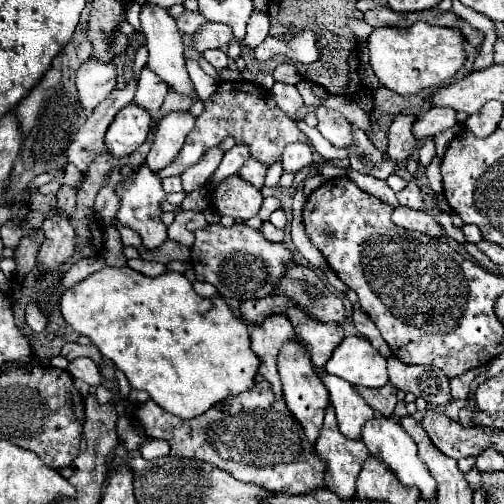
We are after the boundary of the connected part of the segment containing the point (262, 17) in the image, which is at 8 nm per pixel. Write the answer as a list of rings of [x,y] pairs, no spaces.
[[[253,12],[249,22],[247,22],[247,34],[243,38],[243,46],[255,50],[265,38],[269,36],[269,16],[267,12]]]

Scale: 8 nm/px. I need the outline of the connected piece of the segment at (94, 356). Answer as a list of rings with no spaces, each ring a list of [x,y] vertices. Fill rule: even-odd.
[[[65,344],[63,346],[63,350],[61,350],[61,354],[71,362],[73,358],[77,358],[77,356],[89,356],[99,368],[103,366],[103,356],[101,356],[101,352],[93,346],[93,344],[89,344],[89,346],[81,346],[81,344]]]

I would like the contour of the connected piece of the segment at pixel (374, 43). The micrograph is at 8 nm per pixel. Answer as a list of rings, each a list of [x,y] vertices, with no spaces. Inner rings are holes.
[[[415,22],[405,30],[377,28],[369,36],[369,64],[381,84],[389,90],[395,90],[397,94],[417,94],[425,88],[437,88],[457,74],[457,70],[465,64],[463,44],[465,38],[459,30],[431,26],[425,22]]]

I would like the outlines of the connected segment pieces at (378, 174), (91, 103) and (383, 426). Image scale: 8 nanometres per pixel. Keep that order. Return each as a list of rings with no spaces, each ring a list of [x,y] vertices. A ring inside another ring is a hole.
[[[351,126],[351,130],[353,130],[353,138],[355,138],[355,142],[351,142],[351,146],[347,146],[351,168],[359,170],[363,174],[371,174],[379,180],[387,180],[391,174],[395,174],[397,164],[393,160],[385,160],[383,154],[369,142],[367,134],[361,128]]]
[[[89,58],[87,62],[81,64],[77,78],[77,94],[79,94],[79,104],[83,106],[85,112],[93,112],[107,94],[115,88],[115,66],[113,62],[95,62]]]
[[[375,416],[371,422],[367,422],[363,426],[363,434],[361,434],[365,446],[369,448],[369,452],[373,456],[379,456],[387,466],[389,470],[393,470],[399,480],[407,486],[417,486],[423,494],[423,498],[433,498],[435,496],[435,480],[433,476],[429,474],[427,466],[423,466],[423,460],[417,456],[417,446],[415,442],[409,438],[409,434],[401,428],[399,422],[393,422],[391,418],[385,418],[385,416]]]

